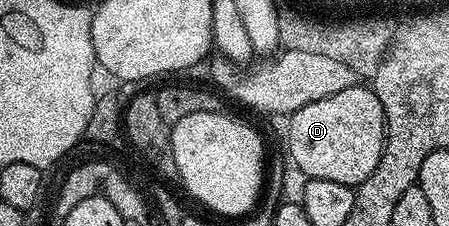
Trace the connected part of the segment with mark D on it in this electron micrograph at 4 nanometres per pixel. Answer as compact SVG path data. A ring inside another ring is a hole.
M357 85L334 97L322 97L322 101L293 111L287 123L288 155L308 179L338 181L338 185L355 189L374 173L374 165L382 157L384 110L371 86Z

